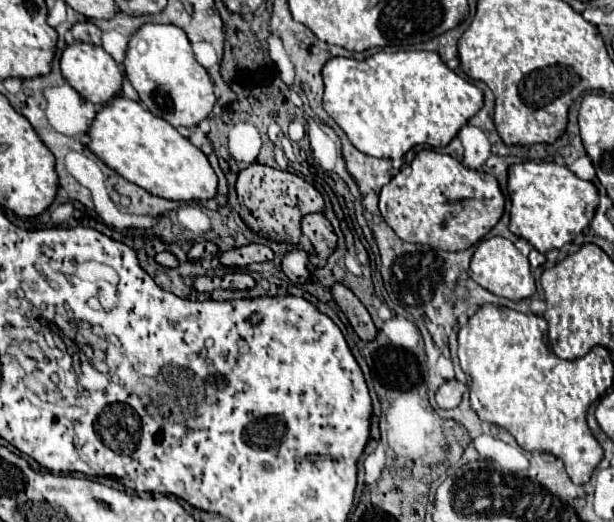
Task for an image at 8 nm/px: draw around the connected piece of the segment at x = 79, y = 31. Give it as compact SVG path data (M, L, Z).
M75 23L71 29L71 35L75 41L101 45L101 31L93 23Z

